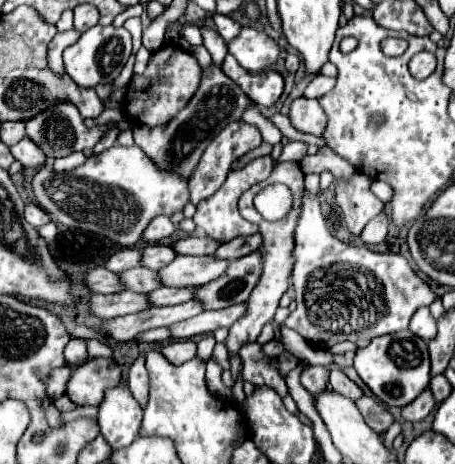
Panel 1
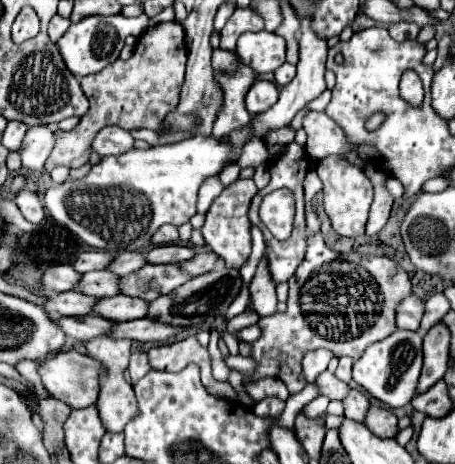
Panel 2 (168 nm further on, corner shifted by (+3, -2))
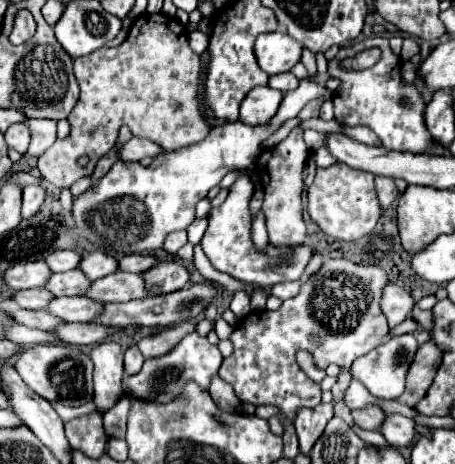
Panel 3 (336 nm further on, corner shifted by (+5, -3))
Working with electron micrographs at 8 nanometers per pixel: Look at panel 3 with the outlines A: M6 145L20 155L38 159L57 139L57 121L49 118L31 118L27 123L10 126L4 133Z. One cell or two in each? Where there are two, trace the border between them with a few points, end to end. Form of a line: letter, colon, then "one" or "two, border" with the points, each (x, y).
A: two, border (27, 123), (30, 135), (27, 153)

